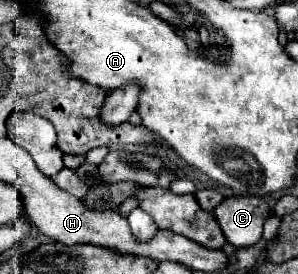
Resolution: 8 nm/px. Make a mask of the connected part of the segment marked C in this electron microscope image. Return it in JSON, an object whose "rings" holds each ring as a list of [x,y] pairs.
{"rings":[[[231,196],[225,198],[213,210],[227,242],[235,248],[251,246],[261,240],[263,222],[269,216],[269,206],[261,198],[251,196]]]}

